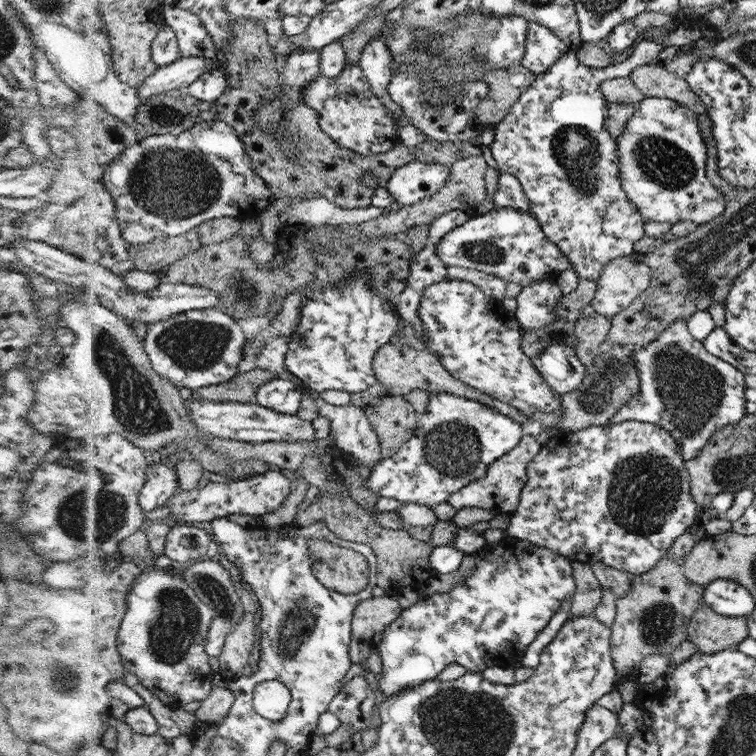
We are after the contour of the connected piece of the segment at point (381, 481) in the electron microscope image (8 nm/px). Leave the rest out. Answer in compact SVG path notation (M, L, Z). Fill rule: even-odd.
M445 391L430 393L427 409L419 415L420 420L414 436L410 438L409 441L406 441L405 444L398 449L396 454L393 454L388 459L381 459L379 463L372 468L371 476L367 478L366 483L367 487L372 490L374 494L378 494L378 496L382 498L396 498L396 500L400 500L400 502L416 503L417 505L424 505L433 509L435 505L448 500L452 494L456 493L457 490L464 488L470 481L484 478L486 474L488 474L490 464L493 464L496 460L500 460L500 458L505 456L509 450L516 448L523 437L522 424L516 422L513 418L510 418L509 415L502 414L501 411L497 411L494 407L486 406L485 403L478 402L476 399L464 398L461 395L448 394Z

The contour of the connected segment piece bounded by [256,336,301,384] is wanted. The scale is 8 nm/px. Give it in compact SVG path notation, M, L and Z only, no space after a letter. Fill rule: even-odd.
M289 336L275 338L275 340L268 343L258 356L256 366L276 372L278 379L298 381L301 384L300 378L296 377L296 374L293 374L287 367L287 358L291 344L292 338Z

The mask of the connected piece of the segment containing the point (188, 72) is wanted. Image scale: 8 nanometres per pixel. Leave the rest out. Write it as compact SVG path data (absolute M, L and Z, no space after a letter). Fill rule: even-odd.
M184 57L168 66L158 69L148 77L138 89L143 100L170 91L185 91L195 83L206 71L212 70L214 62L205 57Z

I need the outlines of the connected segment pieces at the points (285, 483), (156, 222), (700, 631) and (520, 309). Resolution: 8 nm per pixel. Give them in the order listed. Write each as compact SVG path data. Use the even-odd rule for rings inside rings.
M274 469L252 477L242 477L229 483L210 482L202 489L178 492L168 502L172 509L170 518L181 522L213 522L226 518L230 514L251 514L254 517L266 516L270 512L278 512L292 494L292 480L282 474L281 469Z
M204 122L204 124L198 124L198 126L194 126L194 128L188 130L188 132L184 132L184 134L180 134L180 136L162 134L162 136L150 136L141 142L121 144L118 151L98 160L95 166L102 174L102 182L114 195L117 204L117 217L121 224L124 239L130 245L134 245L134 247L150 244L152 241L157 240L177 239L181 235L198 230L201 224L217 218L236 217L244 221L260 217L265 210L268 210L273 205L273 200L277 198L273 188L266 182L261 172L257 170L246 144L242 141L241 134L230 124L226 124L226 122Z
M702 602L686 629L687 640L704 655L735 650L749 637L749 617L726 617Z
M557 280L534 281L524 285L516 296L517 309L512 312L523 329L548 326L557 317L557 306L564 296Z

